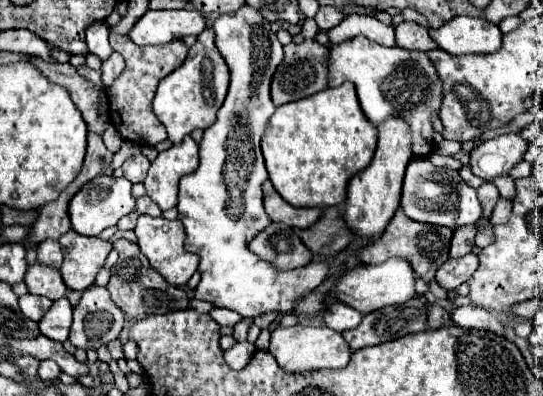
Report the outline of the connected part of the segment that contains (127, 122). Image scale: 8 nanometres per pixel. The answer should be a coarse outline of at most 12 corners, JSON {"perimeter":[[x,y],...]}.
{"perimeter":[[110,33],[126,69],[106,87],[110,123],[140,145],[166,141],[158,81],[182,65],[180,39],[138,47]]}

